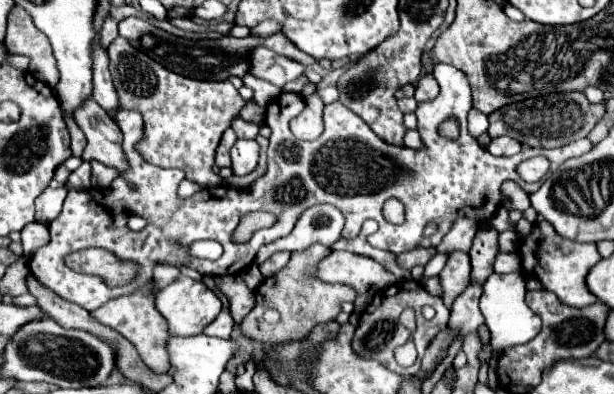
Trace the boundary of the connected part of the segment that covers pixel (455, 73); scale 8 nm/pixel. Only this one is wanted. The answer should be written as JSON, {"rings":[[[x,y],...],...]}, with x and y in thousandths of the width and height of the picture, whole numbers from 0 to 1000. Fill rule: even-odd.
{"rings":[[[721,160],[707,170],[705,190],[718,218],[717,241],[704,256],[687,256],[678,272],[681,338],[691,368],[687,378],[648,373],[622,358],[577,282],[560,272],[554,256],[544,256],[528,272],[528,338],[515,358],[482,358],[469,312],[495,277],[495,251],[479,236],[459,236],[433,277],[433,317],[443,327],[433,439],[414,464],[407,464],[401,480],[355,470],[345,480],[326,480],[306,505],[296,505],[290,495],[290,470],[300,454],[300,434],[251,424],[238,414],[225,393],[225,383],[218,383],[218,363],[231,348],[231,297],[225,292],[225,282],[192,282],[186,302],[202,343],[199,378],[208,409],[208,429],[195,449],[189,449],[179,475],[166,485],[166,510],[182,525],[150,505],[147,485],[114,485],[98,546],[78,571],[78,622],[65,627],[49,652],[49,688],[68,723],[85,734],[101,759],[124,769],[140,789],[153,789],[179,759],[218,744],[238,718],[244,718],[254,668],[274,668],[280,678],[309,678],[342,703],[388,698],[414,662],[427,622],[466,602],[479,581],[479,566],[485,561],[492,536],[518,515],[537,515],[557,536],[557,546],[564,551],[564,571],[557,586],[560,607],[577,607],[586,591],[586,571],[593,556],[612,556],[619,581],[609,596],[599,596],[599,617],[612,632],[655,642],[671,637],[678,627],[710,627],[720,602],[736,581],[739,561],[749,551],[762,551],[775,566],[798,561],[805,536],[824,510],[814,485],[818,459],[834,454],[837,464],[853,475],[857,490],[870,490],[883,470],[883,459],[853,464],[844,449],[840,419],[847,409],[870,393],[886,393],[896,409],[896,439],[902,439],[922,404],[941,398],[961,383],[964,373],[958,353],[941,353],[909,378],[860,373],[834,398],[805,398],[779,363],[775,348],[762,338],[759,297],[769,277],[769,241],[759,190],[749,175]],[[726,297],[743,297],[749,312],[749,348],[743,358],[723,353],[710,338],[710,322]],[[212,464],[221,470],[218,485],[212,480]],[[638,500],[658,520],[661,561],[655,571],[642,571],[622,546],[625,515]],[[410,536],[436,536],[450,551],[450,566],[443,576],[414,586],[414,596],[401,617],[381,617],[378,596],[391,571],[391,556]],[[212,546],[238,556],[238,576],[231,586],[212,586],[205,571],[205,556]],[[697,561],[710,561],[717,581],[707,602],[691,607],[687,581]],[[322,607],[355,612],[365,627],[362,652],[355,662],[313,652],[309,622]],[[143,627],[166,627],[199,657],[221,662],[228,673],[225,708],[218,708],[218,718],[205,728],[179,734],[166,718],[166,708],[150,698],[127,698],[114,678],[107,678],[104,652],[111,642]]]}

